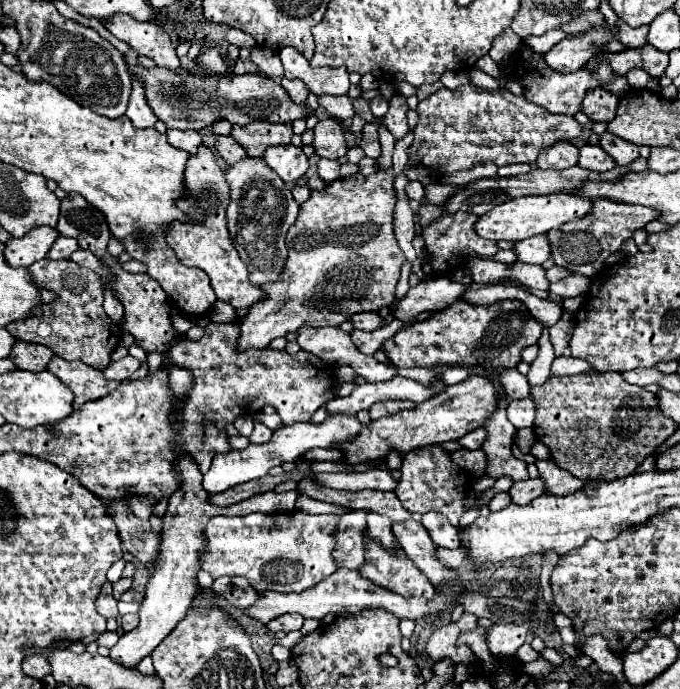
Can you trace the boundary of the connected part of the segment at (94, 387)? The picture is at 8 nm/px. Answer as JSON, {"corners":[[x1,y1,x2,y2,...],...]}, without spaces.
{"corners":[[54,357,48,365,48,371,72,389,76,411,82,409,82,405,88,401,106,397,120,385,118,381,104,379,100,369,94,369,80,361,64,361,62,357]]}

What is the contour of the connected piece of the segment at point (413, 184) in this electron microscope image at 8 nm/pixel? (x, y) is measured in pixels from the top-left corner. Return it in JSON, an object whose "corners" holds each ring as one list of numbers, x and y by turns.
{"corners":[[410,181,410,183,406,185,406,195,408,195,410,199,422,203,422,199,424,199,424,185,422,185,420,181]]}

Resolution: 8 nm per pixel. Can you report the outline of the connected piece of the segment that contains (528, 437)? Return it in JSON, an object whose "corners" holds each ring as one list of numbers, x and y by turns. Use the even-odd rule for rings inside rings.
{"corners":[[528,427,518,429,516,431,516,445,520,447,520,451,528,453,530,447,532,447,532,429,528,429]]}

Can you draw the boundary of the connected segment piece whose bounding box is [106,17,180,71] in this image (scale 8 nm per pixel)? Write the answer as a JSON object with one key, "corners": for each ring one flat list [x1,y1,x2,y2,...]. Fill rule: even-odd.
{"corners":[[110,17,110,21,106,21,106,29,120,41,126,41,138,55,154,59,158,67,172,71,180,69,180,61,168,33,156,23,134,21,132,17]]}

